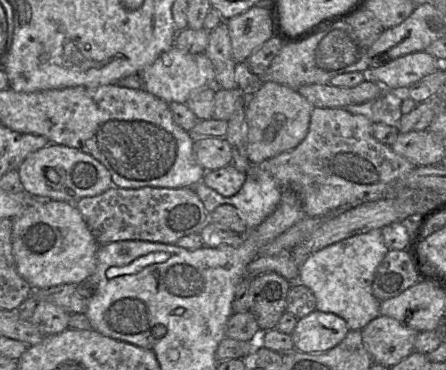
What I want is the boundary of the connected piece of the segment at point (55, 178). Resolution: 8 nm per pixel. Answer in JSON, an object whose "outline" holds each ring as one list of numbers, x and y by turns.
{"outline":[[55,143,31,153,18,167,18,171,23,191,39,200,76,205,80,199,97,196,113,186,109,171,98,160,76,148]]}

